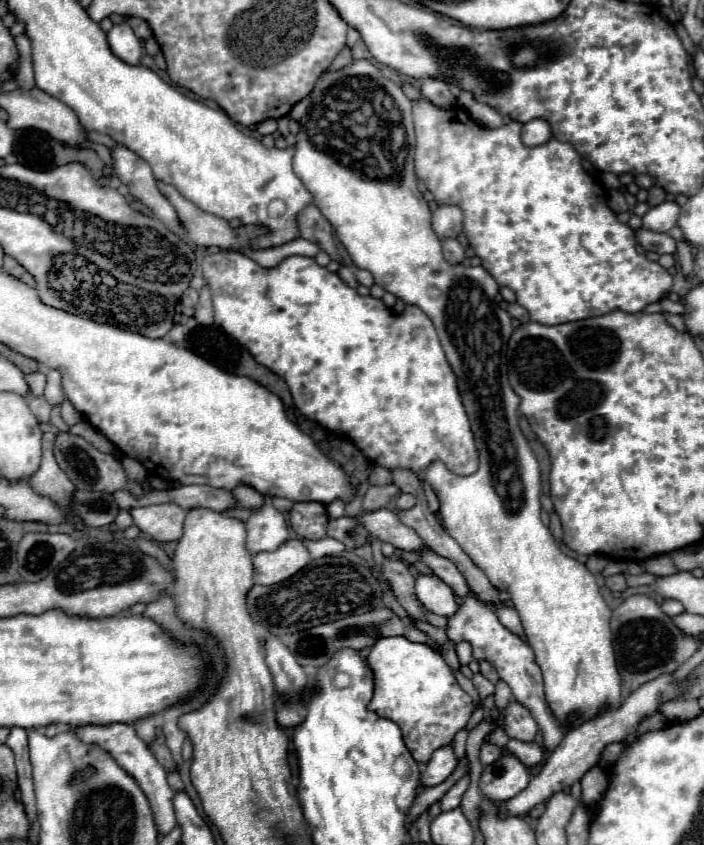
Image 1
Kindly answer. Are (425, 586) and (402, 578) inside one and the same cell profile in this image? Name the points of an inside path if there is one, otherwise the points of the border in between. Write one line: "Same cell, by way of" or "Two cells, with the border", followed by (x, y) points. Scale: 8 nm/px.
Two cells, with the border (415, 576), (415, 592), (420, 603), (428, 611), (447, 618)

